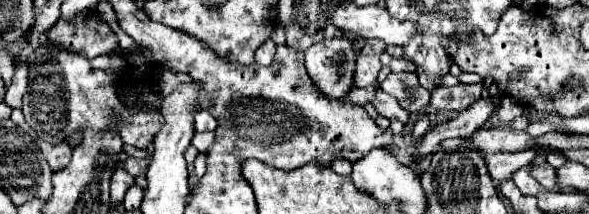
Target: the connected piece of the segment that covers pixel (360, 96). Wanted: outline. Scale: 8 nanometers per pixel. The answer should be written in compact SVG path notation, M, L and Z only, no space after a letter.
M352 87L350 93L342 101L350 101L354 105L364 105L366 101L372 101L372 97L374 97L374 87L366 87L366 89Z

